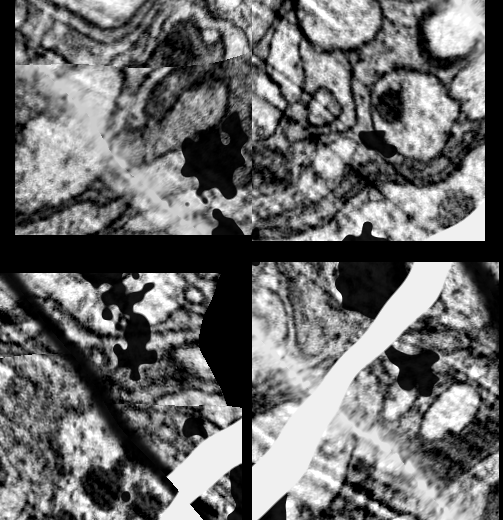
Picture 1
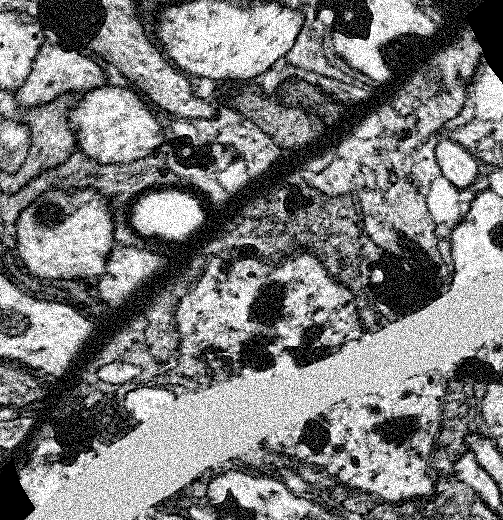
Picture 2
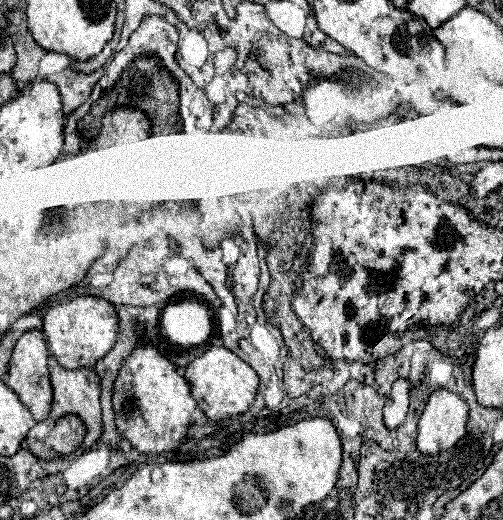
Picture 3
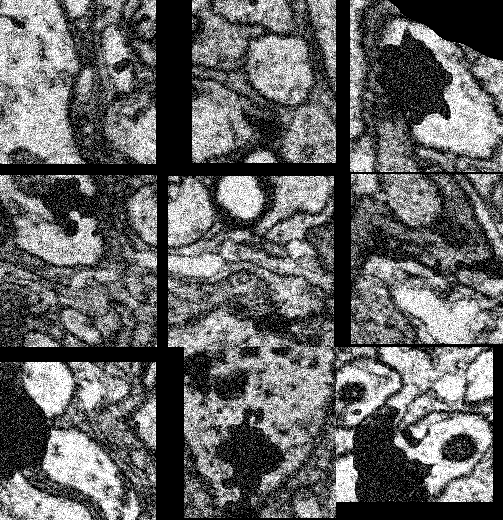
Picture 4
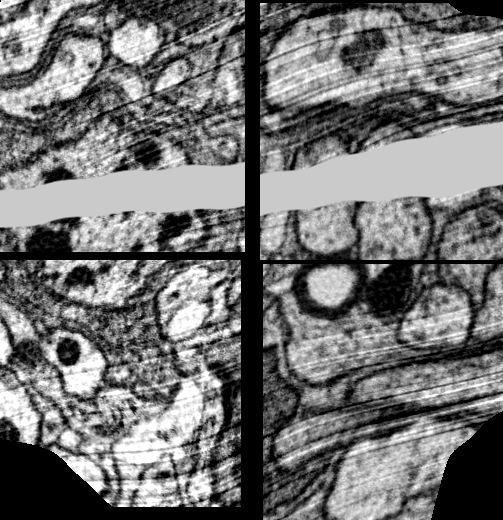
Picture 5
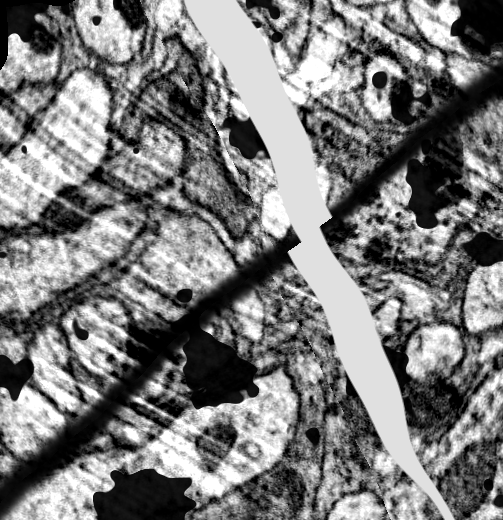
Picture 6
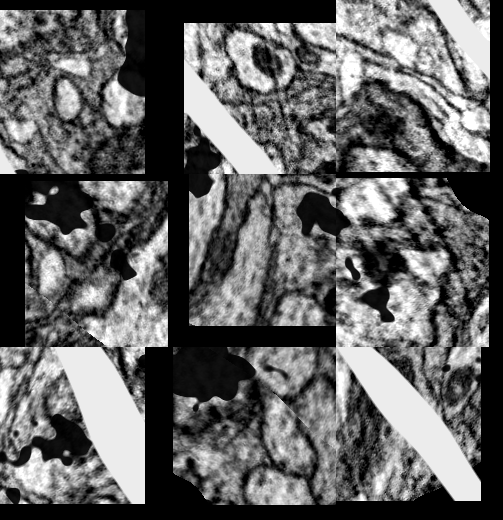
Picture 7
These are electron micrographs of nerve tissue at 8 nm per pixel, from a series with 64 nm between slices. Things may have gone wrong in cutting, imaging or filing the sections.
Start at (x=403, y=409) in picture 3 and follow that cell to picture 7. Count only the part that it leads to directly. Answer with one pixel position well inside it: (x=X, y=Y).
(x=68, y=104)

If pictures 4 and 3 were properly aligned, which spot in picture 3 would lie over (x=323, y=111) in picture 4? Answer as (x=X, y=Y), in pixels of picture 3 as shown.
(x=110, y=275)

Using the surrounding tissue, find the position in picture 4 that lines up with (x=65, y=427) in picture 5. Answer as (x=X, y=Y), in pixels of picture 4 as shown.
(x=440, y=398)

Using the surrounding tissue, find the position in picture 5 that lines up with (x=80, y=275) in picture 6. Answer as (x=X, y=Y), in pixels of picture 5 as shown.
(x=412, y=371)

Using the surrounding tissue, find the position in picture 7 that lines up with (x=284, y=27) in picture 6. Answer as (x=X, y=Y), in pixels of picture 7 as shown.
(x=430, y=73)

